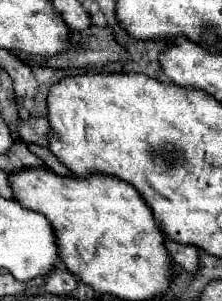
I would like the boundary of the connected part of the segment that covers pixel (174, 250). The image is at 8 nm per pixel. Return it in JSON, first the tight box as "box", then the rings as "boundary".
{"box":[165,237,197,273],"boundary":[[[165,237],[165,247],[167,247],[167,251],[175,263],[179,263],[185,271],[193,273],[193,265],[197,265],[197,247],[175,243],[169,237]]]}

